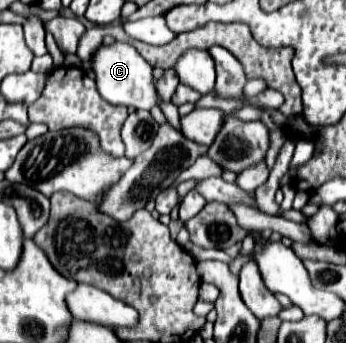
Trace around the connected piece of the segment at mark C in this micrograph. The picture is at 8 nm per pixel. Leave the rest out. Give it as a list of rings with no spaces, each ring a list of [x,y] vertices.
[[[128,43],[100,45],[92,59],[92,71],[96,75],[96,89],[112,105],[124,105],[134,109],[150,109],[156,105],[156,81],[152,77],[152,67],[140,57],[140,53]]]

